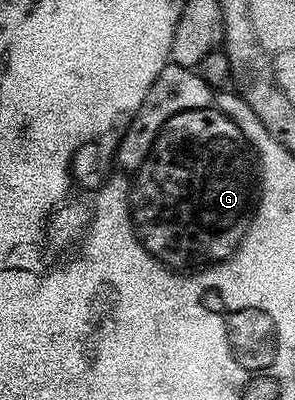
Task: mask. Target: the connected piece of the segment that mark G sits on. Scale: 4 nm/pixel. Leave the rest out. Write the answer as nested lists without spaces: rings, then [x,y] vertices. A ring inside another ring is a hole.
[[[210,108],[208,110],[187,111],[169,119],[166,126],[162,128],[157,142],[153,146],[149,157],[142,164],[139,173],[135,178],[135,185],[132,187],[132,222],[134,226],[141,222],[141,229],[136,234],[145,234],[142,246],[149,242],[149,247],[145,249],[151,257],[157,259],[162,264],[173,262],[172,269],[177,272],[189,270],[196,262],[211,262],[207,264],[225,264],[230,261],[240,248],[241,242],[248,231],[249,223],[252,221],[255,207],[259,202],[259,163],[253,159],[253,146],[251,142],[241,134],[239,128],[227,116],[220,111]]]

